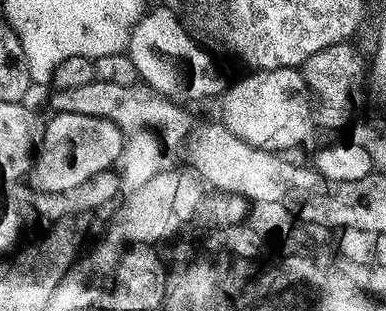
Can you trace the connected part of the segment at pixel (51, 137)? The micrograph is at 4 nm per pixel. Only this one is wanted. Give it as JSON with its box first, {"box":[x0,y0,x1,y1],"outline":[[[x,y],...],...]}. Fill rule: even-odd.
{"box":[27,113,126,193],"outline":[[[53,113],[50,118],[50,121],[46,120],[44,122],[43,132],[39,138],[39,148],[36,150],[33,164],[30,165],[27,174],[27,181],[30,181],[30,183],[34,185],[34,190],[36,190],[37,193],[67,193],[75,191],[80,185],[87,183],[95,175],[108,173],[116,166],[120,151],[123,149],[126,134],[115,123],[111,123],[107,119],[96,117],[95,115],[75,115],[74,113]]]}

